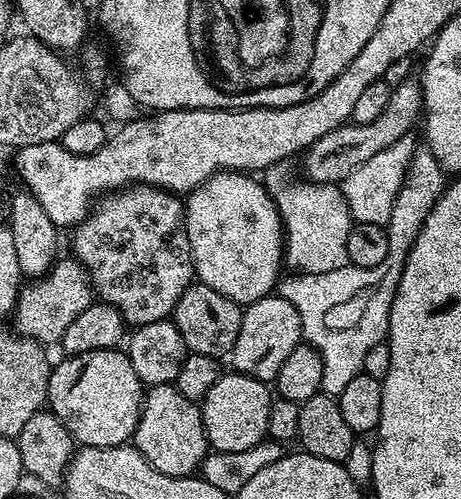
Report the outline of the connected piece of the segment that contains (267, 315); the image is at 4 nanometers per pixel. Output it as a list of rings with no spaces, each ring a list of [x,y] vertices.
[[[277,293],[258,299],[255,303],[246,304],[241,321],[241,333],[237,333],[237,341],[229,352],[229,360],[236,372],[254,379],[273,381],[285,365],[285,357],[293,353],[293,349],[303,339],[303,322],[297,317],[297,309],[289,305]]]

